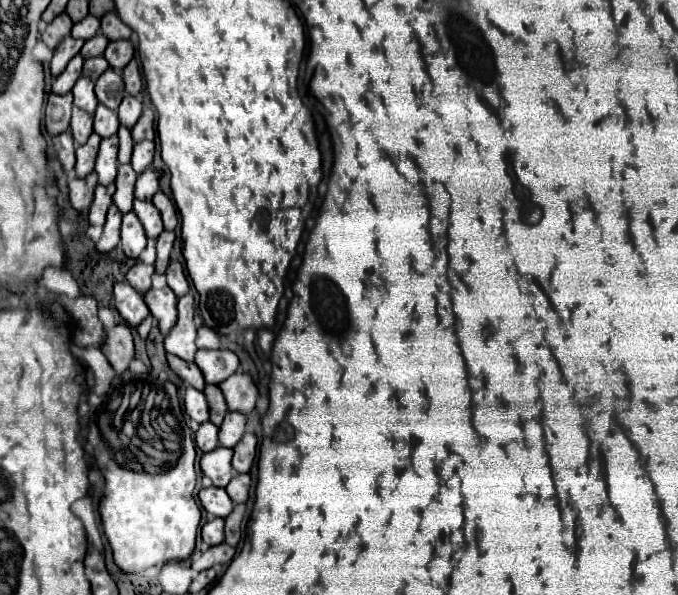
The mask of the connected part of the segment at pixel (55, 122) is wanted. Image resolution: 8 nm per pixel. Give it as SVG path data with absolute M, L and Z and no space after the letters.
M51 94L45 108L45 128L49 136L57 136L59 132L65 132L69 128L71 120L71 106L73 96L71 94Z

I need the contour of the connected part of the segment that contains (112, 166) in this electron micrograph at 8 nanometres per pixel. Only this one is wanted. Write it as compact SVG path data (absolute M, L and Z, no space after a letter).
M117 136L103 138L101 148L95 160L95 172L99 174L99 184L111 184L117 176L117 150L119 150L119 140Z

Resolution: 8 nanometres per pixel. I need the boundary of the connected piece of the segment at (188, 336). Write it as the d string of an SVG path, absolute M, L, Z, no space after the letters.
M187 292L185 296L179 298L177 310L179 310L179 318L177 318L175 326L169 330L169 334L165 336L165 352L191 362L197 352L197 346L195 346L197 326L193 322L195 308L193 308L193 294L191 292Z

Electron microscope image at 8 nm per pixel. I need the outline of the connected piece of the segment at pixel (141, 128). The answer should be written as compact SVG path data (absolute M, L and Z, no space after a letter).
M145 108L141 118L137 120L137 124L131 128L131 134L133 134L133 140L139 142L139 140L153 140L155 138L155 130L153 130L153 122L155 122L155 114L151 108Z

